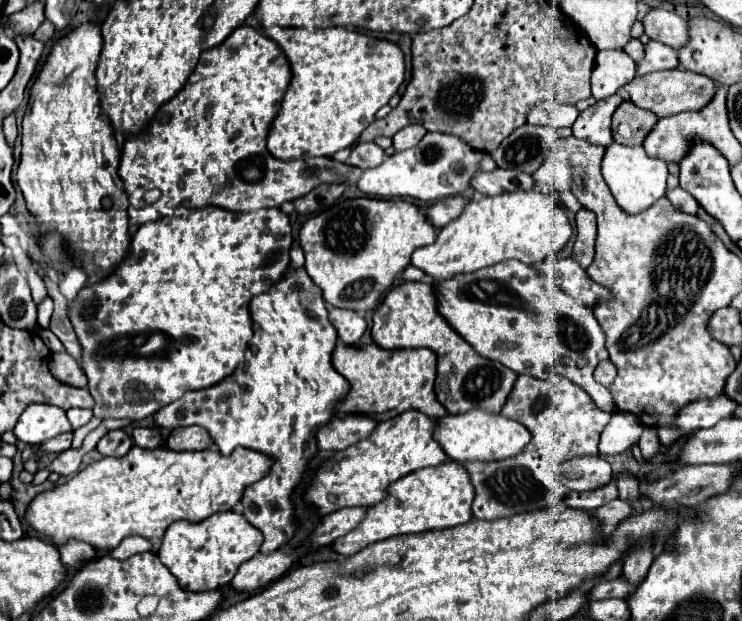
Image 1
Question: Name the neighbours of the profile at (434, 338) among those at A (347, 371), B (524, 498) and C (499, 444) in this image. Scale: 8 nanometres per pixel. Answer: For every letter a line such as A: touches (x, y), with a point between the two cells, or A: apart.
A: touches (436, 367)
B: touches (508, 393)
C: touches (474, 409)

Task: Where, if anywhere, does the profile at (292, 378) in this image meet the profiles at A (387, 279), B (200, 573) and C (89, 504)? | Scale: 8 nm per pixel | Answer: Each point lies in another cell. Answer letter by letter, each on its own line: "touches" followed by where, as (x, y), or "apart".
A: touches (317, 285)
B: touches (256, 528)
C: touches (252, 450)

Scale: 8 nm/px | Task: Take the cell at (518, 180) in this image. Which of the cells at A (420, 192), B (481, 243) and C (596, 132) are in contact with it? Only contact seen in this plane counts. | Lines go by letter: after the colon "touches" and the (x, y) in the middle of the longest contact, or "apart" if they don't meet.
A: touches (472, 177)
B: touches (504, 192)
C: apart

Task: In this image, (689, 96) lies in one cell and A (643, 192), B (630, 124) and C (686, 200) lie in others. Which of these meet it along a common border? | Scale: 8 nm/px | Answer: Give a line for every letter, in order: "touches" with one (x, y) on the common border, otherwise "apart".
A: apart
B: touches (643, 108)
C: apart

